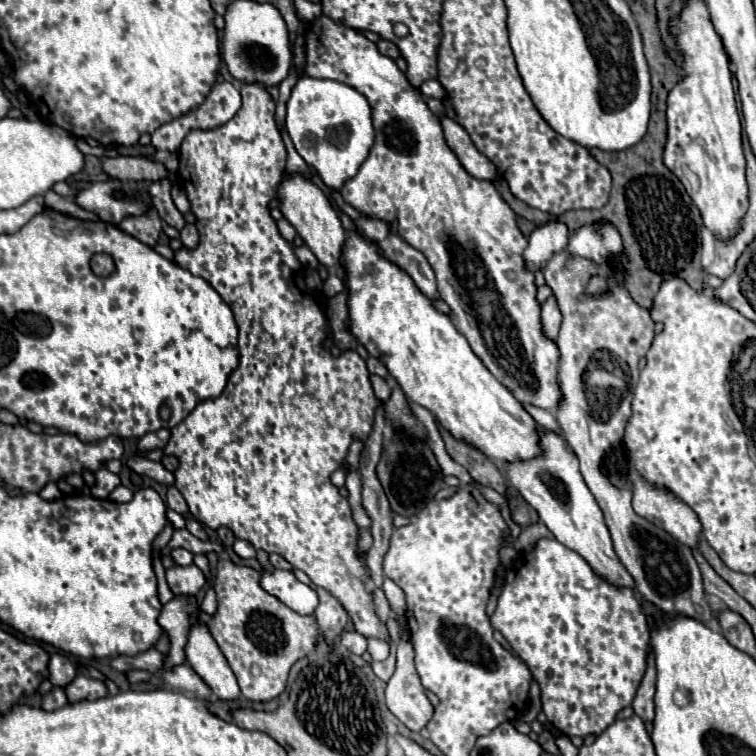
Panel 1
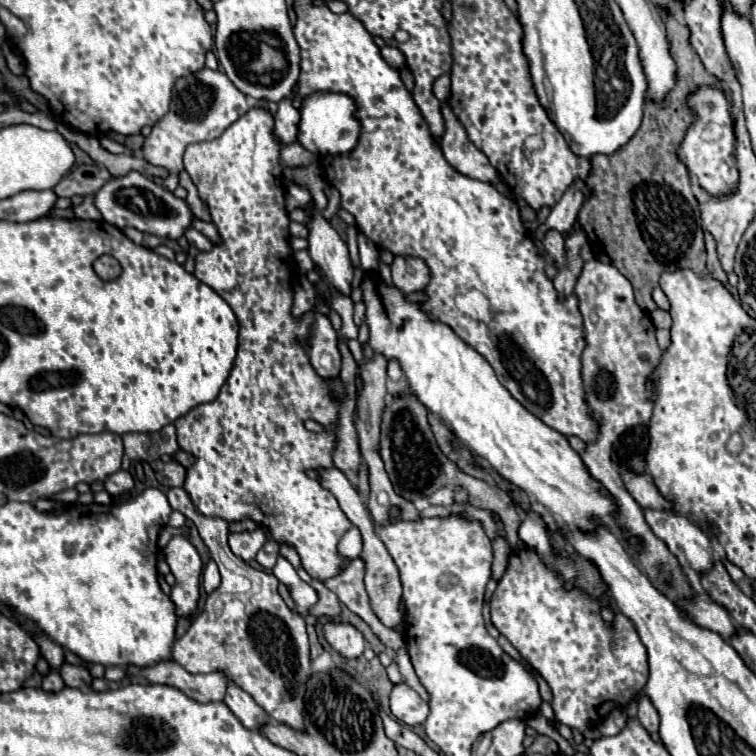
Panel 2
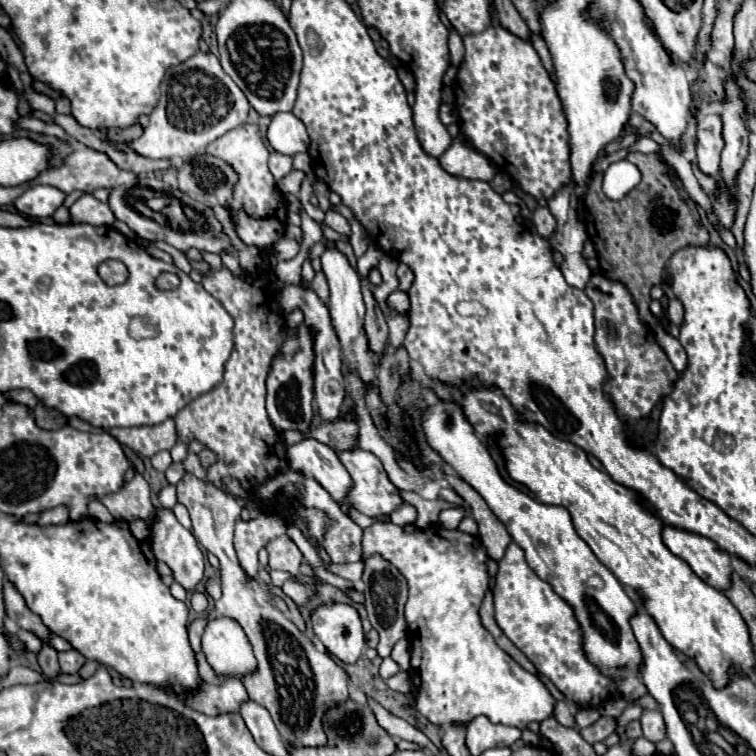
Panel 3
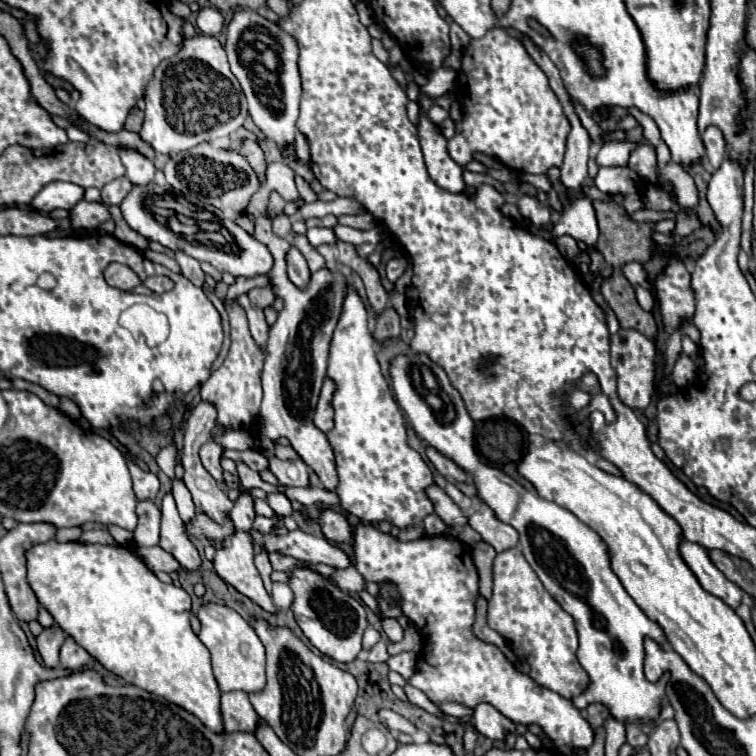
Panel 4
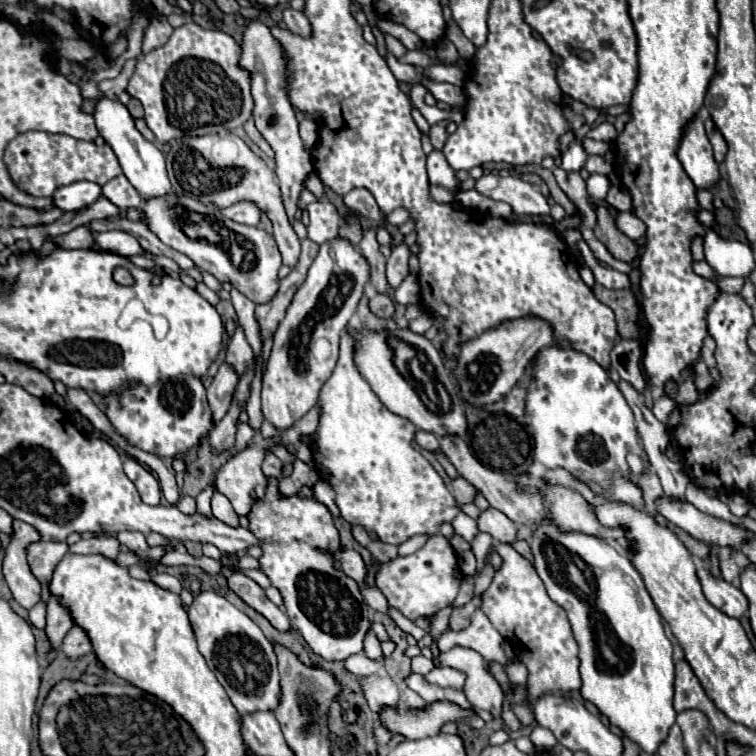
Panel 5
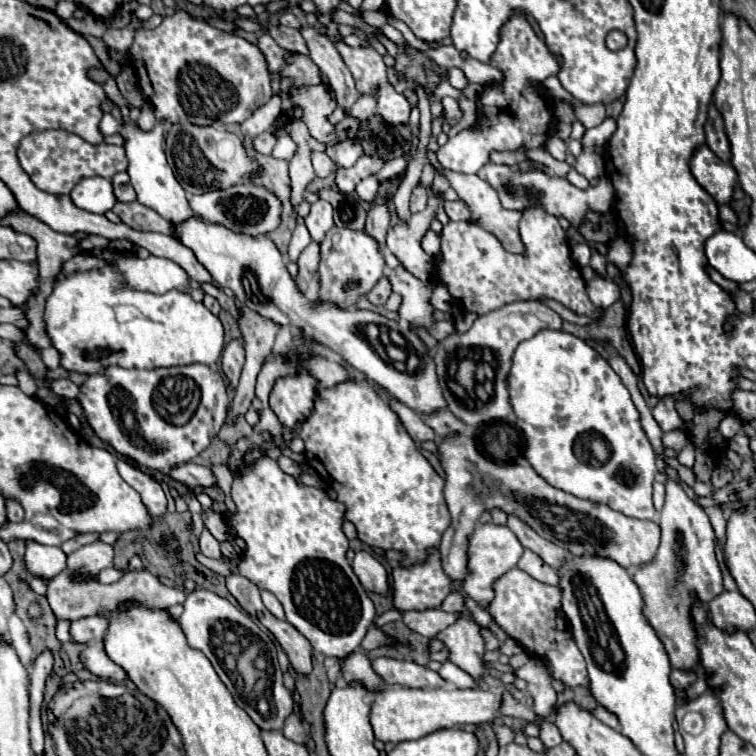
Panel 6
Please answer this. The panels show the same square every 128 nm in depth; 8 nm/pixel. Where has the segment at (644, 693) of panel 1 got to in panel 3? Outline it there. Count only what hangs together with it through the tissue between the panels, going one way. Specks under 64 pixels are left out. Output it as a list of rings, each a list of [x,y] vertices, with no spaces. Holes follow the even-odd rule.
[[[644,710],[644,712],[642,712],[642,718],[640,718],[640,724],[642,724],[644,736],[646,736],[650,742],[658,742],[658,740],[666,738],[664,720],[662,720],[662,714],[660,714],[658,710]]]

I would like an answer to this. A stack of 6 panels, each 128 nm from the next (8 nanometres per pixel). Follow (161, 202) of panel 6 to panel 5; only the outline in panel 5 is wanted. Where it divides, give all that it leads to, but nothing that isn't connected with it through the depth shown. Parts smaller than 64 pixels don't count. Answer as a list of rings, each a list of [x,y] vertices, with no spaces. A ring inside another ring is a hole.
[[[100,94],[96,108],[94,108],[94,122],[96,122],[100,136],[114,150],[114,154],[122,166],[124,176],[140,192],[142,198],[154,198],[154,196],[162,196],[162,194],[170,192],[170,180],[166,174],[166,164],[164,164],[162,152],[160,150],[146,150],[148,142],[140,136],[140,132],[136,132],[134,120],[120,100],[112,100],[106,94]]]

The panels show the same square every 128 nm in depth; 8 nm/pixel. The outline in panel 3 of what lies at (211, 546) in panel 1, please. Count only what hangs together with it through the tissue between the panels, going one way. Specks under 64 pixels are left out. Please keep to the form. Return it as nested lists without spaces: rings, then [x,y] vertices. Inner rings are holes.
[[[258,516],[254,520],[236,520],[234,530],[234,548],[238,554],[238,560],[242,568],[248,572],[248,576],[256,576],[260,564],[258,564],[258,550],[264,548],[272,538],[278,538],[286,534],[284,520],[276,516]]]

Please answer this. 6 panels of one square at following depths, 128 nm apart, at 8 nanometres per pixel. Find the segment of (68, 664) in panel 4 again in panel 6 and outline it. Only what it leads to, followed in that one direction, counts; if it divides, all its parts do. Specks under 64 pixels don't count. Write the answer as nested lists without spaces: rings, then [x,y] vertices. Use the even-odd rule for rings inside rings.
[[[88,616],[84,620],[76,620],[70,624],[70,636],[76,644],[88,644],[100,640],[108,628],[108,620],[104,616]]]

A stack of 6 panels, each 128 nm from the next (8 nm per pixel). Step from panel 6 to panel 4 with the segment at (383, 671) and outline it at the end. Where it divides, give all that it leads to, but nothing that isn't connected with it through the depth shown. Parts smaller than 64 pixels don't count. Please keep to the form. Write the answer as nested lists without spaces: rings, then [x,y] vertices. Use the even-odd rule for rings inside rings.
[[[368,627],[363,634],[362,647],[364,650],[370,650],[378,640],[381,639],[380,633],[372,627]]]

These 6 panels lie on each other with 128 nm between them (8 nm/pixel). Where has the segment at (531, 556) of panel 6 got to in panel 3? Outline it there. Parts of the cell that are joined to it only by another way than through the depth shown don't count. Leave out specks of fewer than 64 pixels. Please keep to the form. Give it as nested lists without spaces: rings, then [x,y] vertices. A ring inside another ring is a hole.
[[[446,476],[448,484],[452,486],[452,490],[462,496],[462,500],[472,508],[472,516],[478,522],[478,536],[482,540],[482,544],[488,550],[488,556],[492,560],[500,560],[510,544],[510,534],[506,530],[506,526],[498,520],[498,516],[488,508],[488,504],[482,500],[482,496],[462,478],[456,476]]]

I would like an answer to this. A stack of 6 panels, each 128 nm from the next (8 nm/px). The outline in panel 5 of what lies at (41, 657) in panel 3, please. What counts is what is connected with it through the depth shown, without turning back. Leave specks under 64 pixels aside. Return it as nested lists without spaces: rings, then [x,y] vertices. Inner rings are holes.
[[[50,596],[48,602],[48,616],[46,616],[46,636],[50,642],[50,648],[54,652],[60,650],[64,636],[68,634],[68,630],[74,626],[72,618],[68,616],[68,612],[58,604],[58,600],[54,596]]]

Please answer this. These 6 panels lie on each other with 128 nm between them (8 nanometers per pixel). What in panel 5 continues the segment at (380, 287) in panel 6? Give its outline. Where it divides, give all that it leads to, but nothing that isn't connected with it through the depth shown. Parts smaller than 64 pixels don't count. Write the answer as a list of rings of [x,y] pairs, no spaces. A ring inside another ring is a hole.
[[[376,294],[370,300],[370,310],[378,316],[378,318],[392,318],[394,316],[394,302],[386,296],[386,294]]]

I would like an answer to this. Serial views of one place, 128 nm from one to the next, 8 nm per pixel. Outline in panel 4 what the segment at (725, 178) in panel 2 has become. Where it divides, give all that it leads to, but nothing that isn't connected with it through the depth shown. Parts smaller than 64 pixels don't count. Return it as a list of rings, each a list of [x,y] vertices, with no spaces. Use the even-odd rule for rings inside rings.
[[[708,126],[702,134],[702,142],[704,142],[704,148],[706,148],[706,160],[710,162],[712,168],[718,168],[722,164],[722,160],[726,158],[724,134],[716,126]]]

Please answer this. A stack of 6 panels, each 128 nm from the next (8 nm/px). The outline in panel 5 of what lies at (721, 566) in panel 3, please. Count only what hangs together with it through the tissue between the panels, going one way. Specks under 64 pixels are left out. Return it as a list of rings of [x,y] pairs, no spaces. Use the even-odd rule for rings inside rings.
[[[698,568],[696,574],[702,584],[704,596],[712,606],[734,618],[740,618],[746,612],[748,600],[738,588],[728,584],[724,578],[716,578],[708,568]]]

